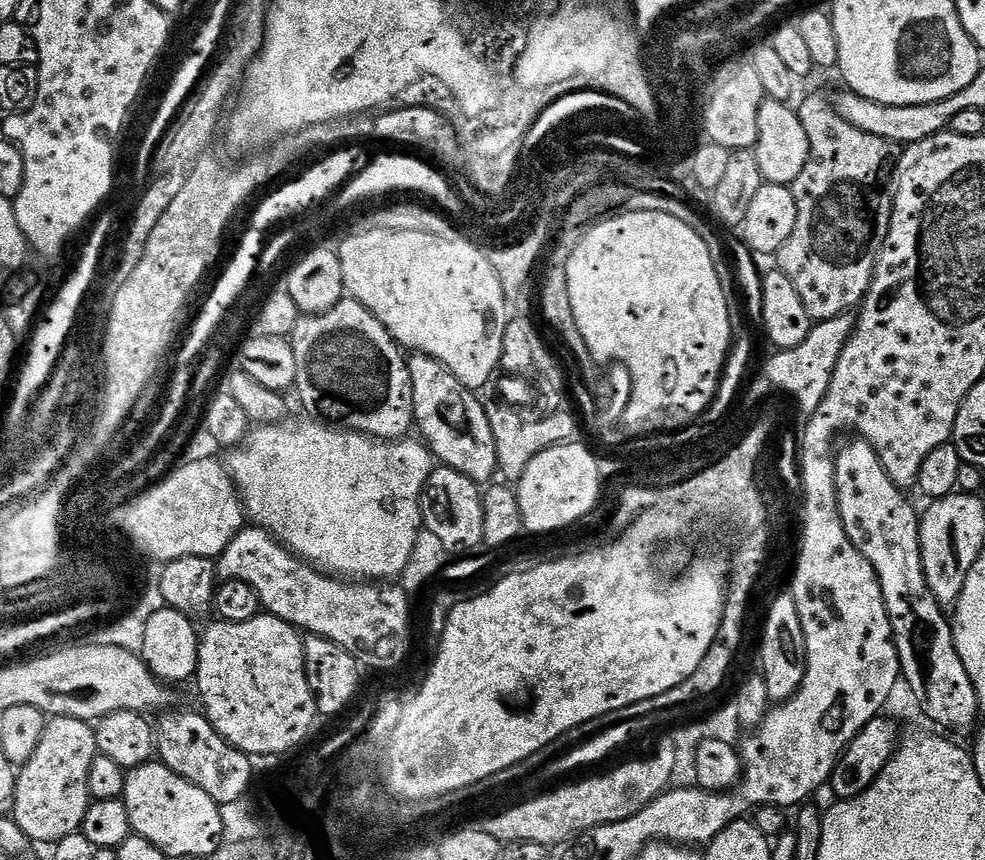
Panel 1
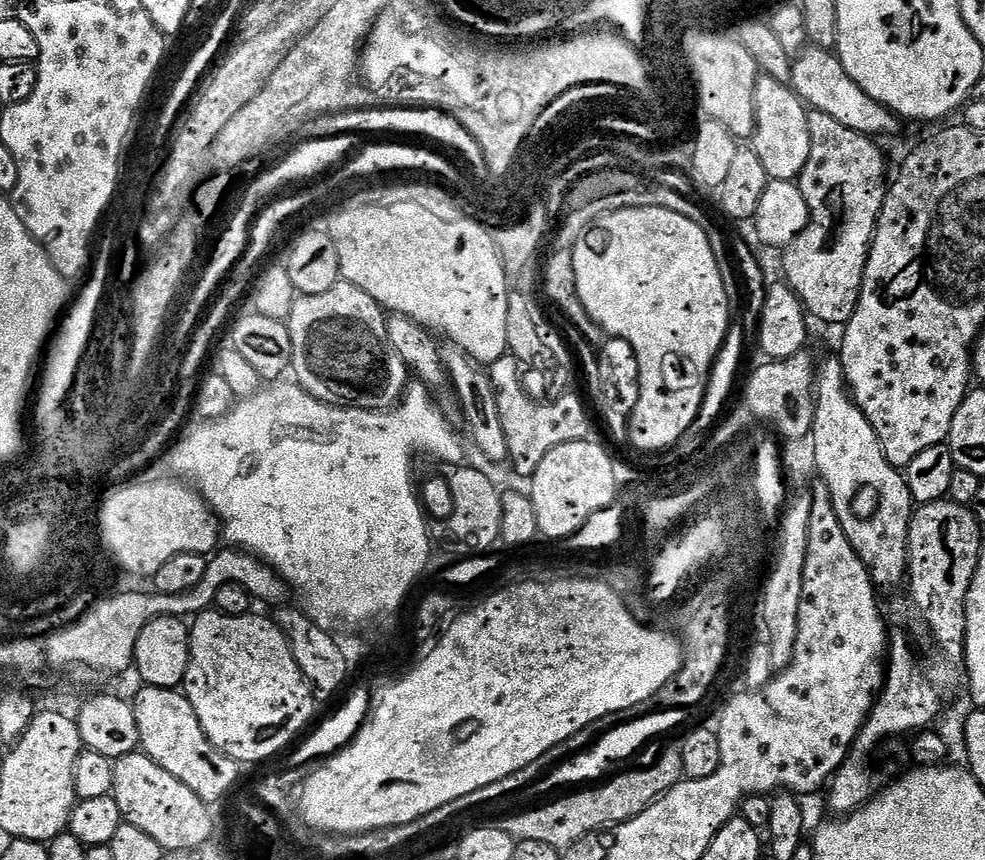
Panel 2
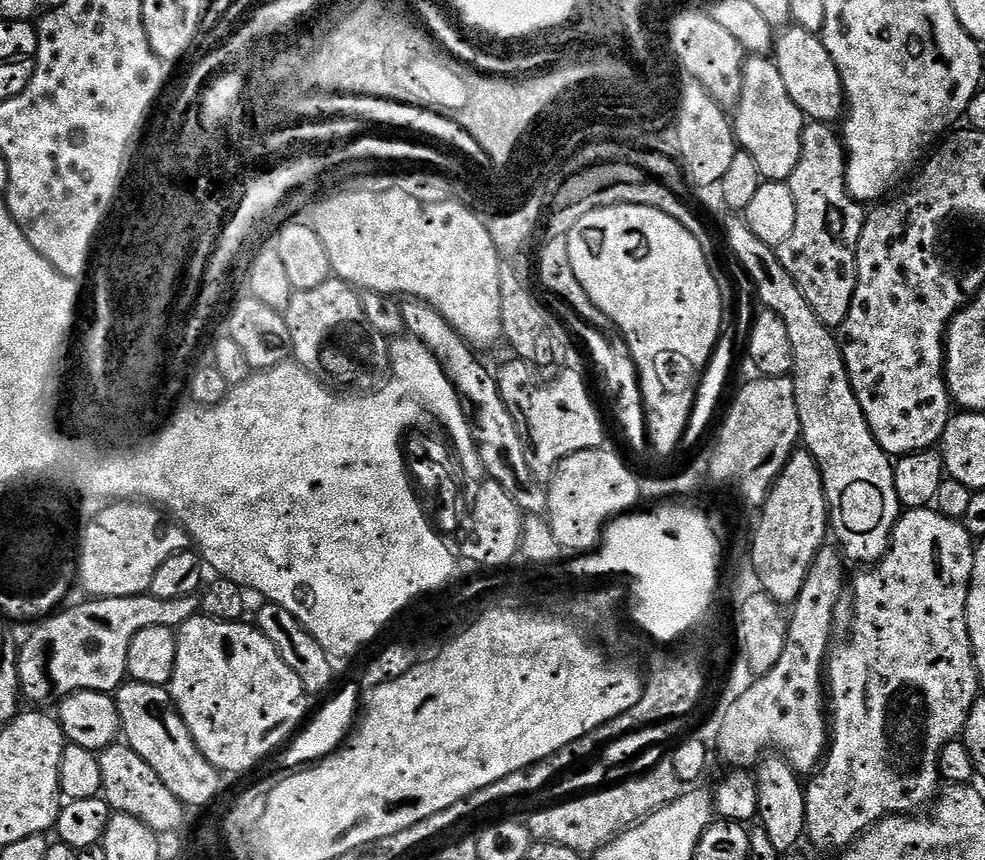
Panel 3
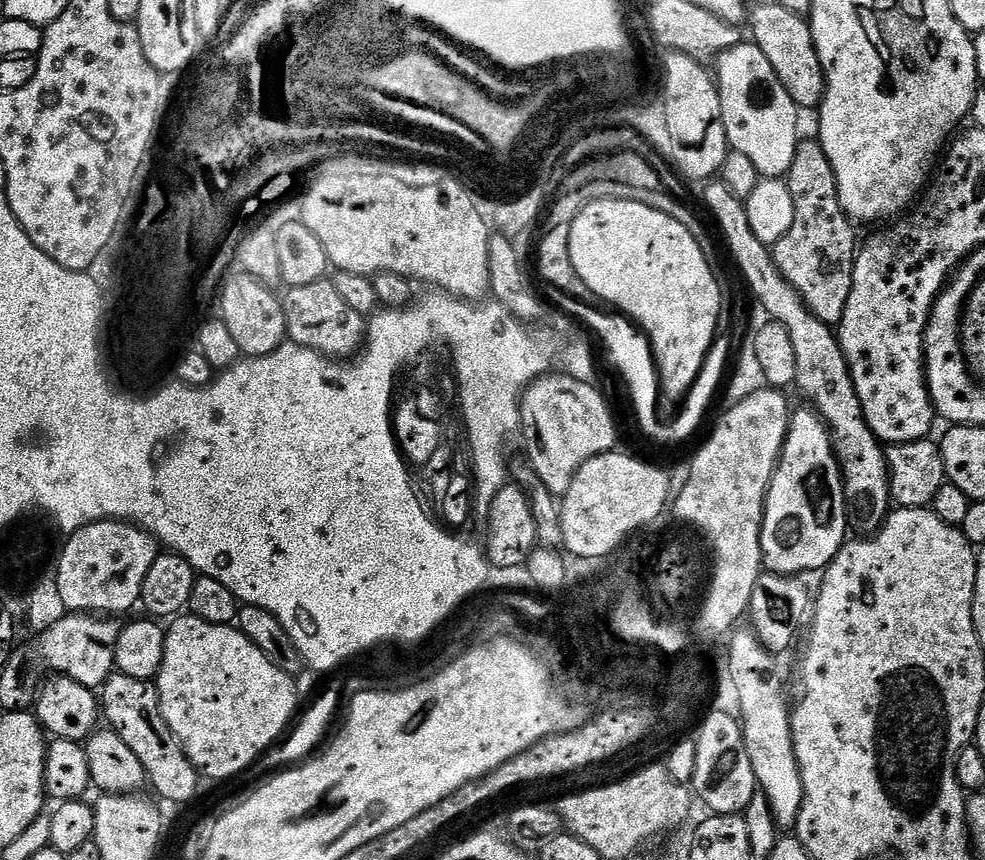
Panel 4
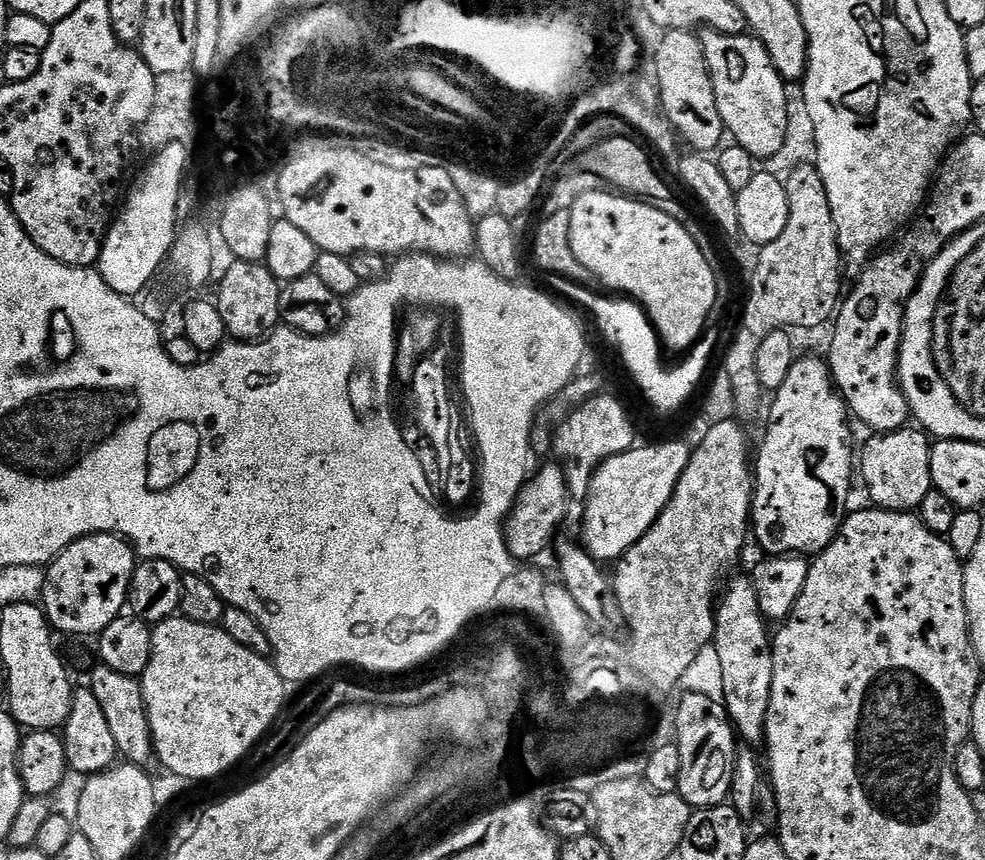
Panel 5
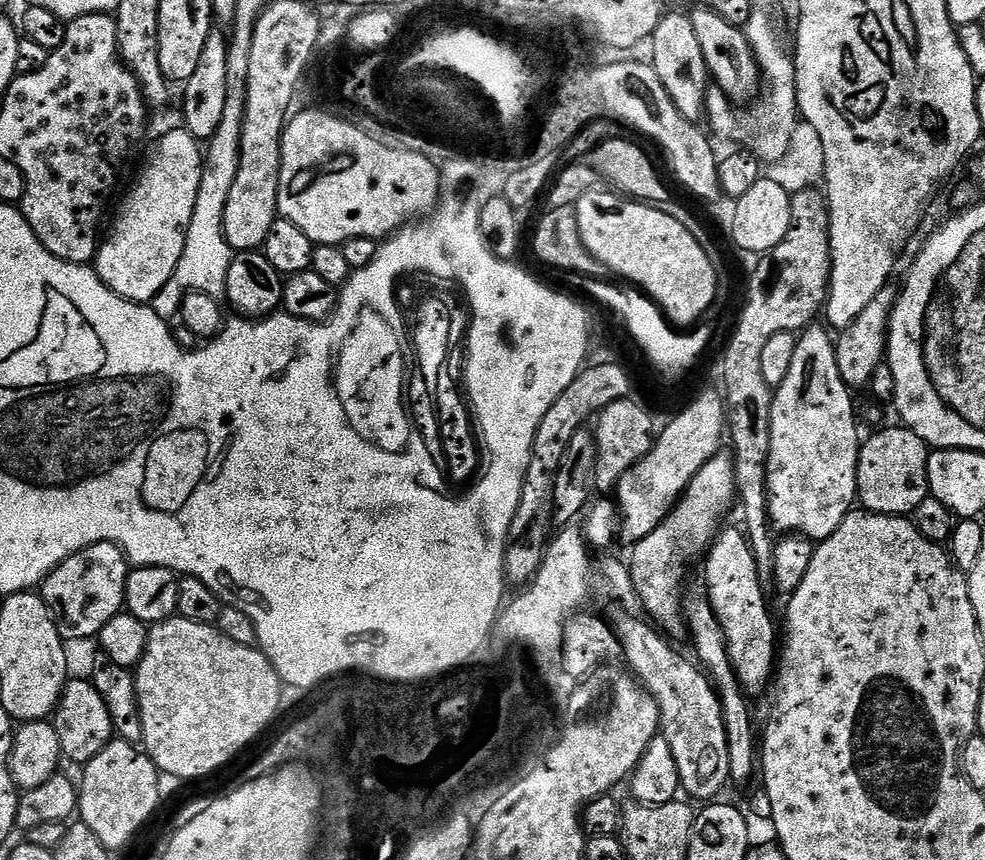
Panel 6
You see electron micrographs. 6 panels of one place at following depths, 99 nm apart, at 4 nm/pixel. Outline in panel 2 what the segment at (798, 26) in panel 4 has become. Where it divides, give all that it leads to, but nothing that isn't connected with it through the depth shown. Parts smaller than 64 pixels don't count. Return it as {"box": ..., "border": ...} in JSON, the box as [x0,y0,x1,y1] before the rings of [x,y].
{"box":[790,47,902,138],"border":[[[805,47],[804,51],[792,61],[792,82],[790,85],[793,92],[804,101],[805,105],[813,112],[830,114],[842,126],[850,126],[850,130],[860,132],[863,136],[881,138],[880,136],[892,136],[902,125],[901,117],[895,112],[879,104],[842,66],[840,57],[835,51],[826,48]]]}

